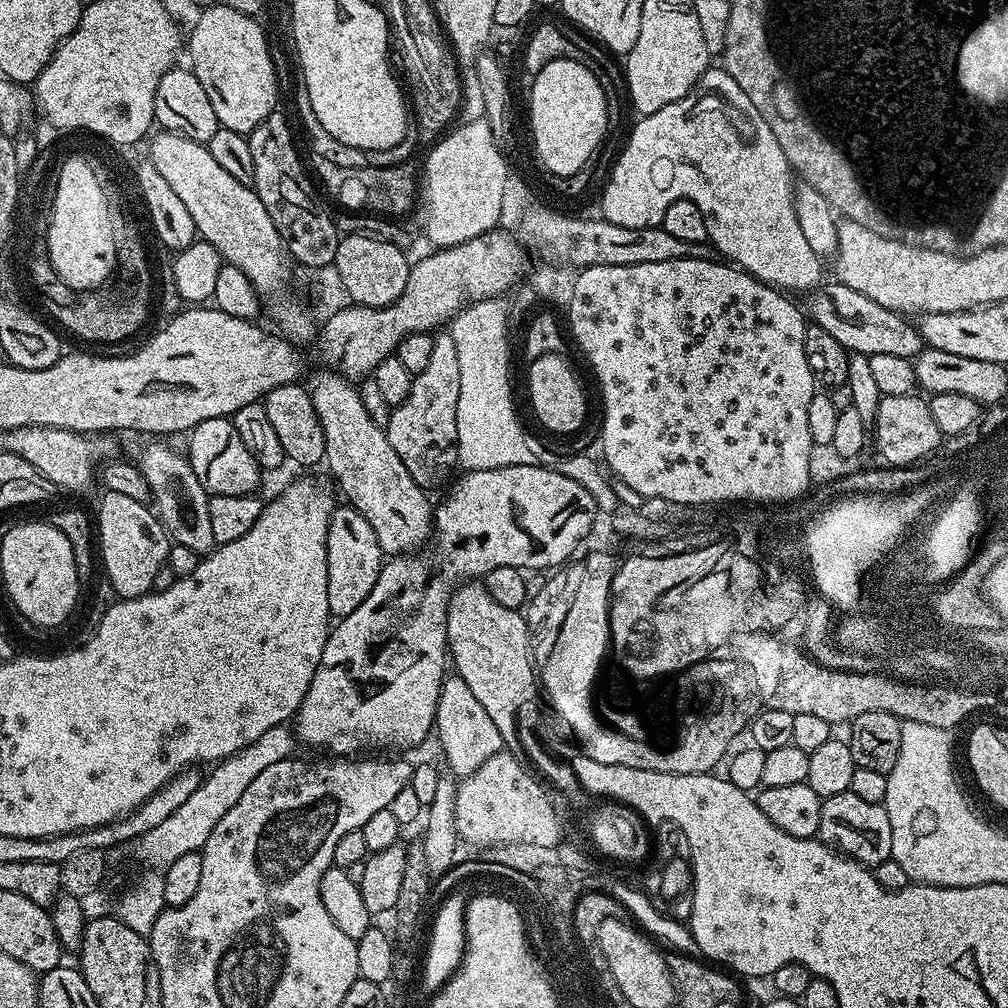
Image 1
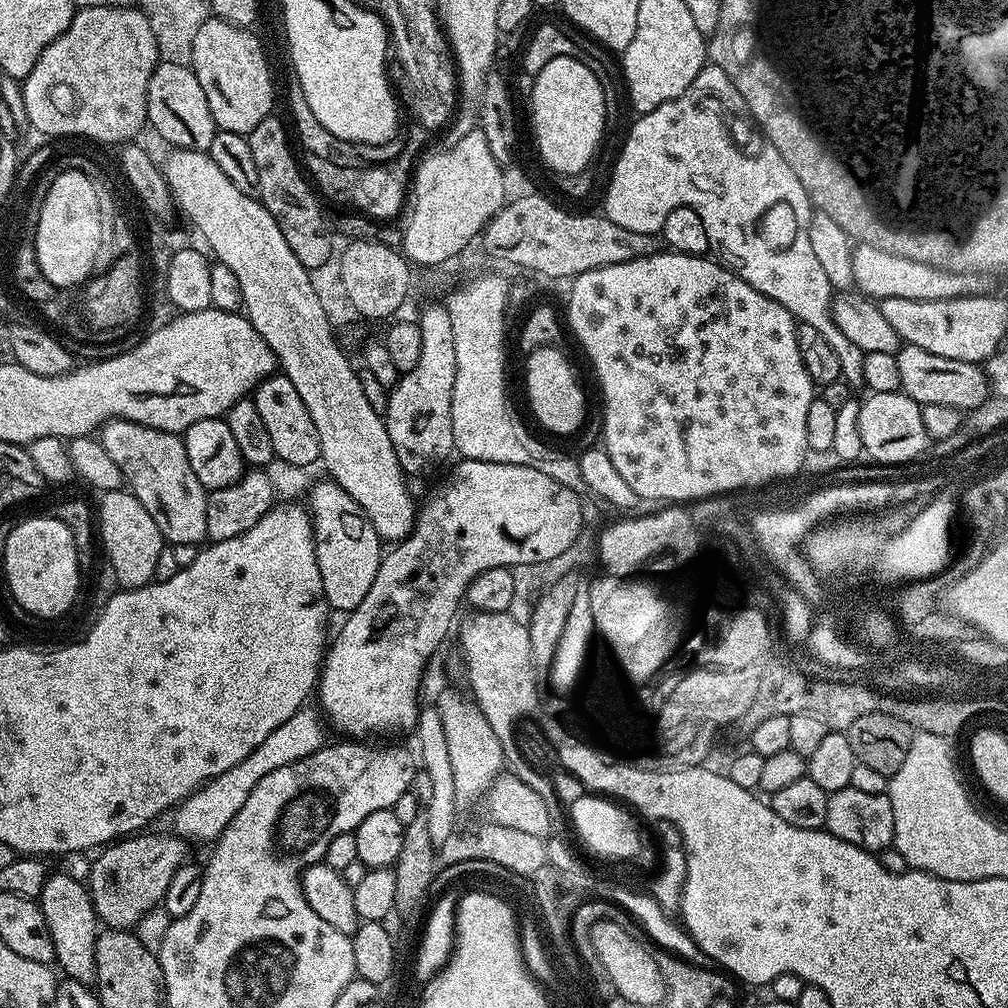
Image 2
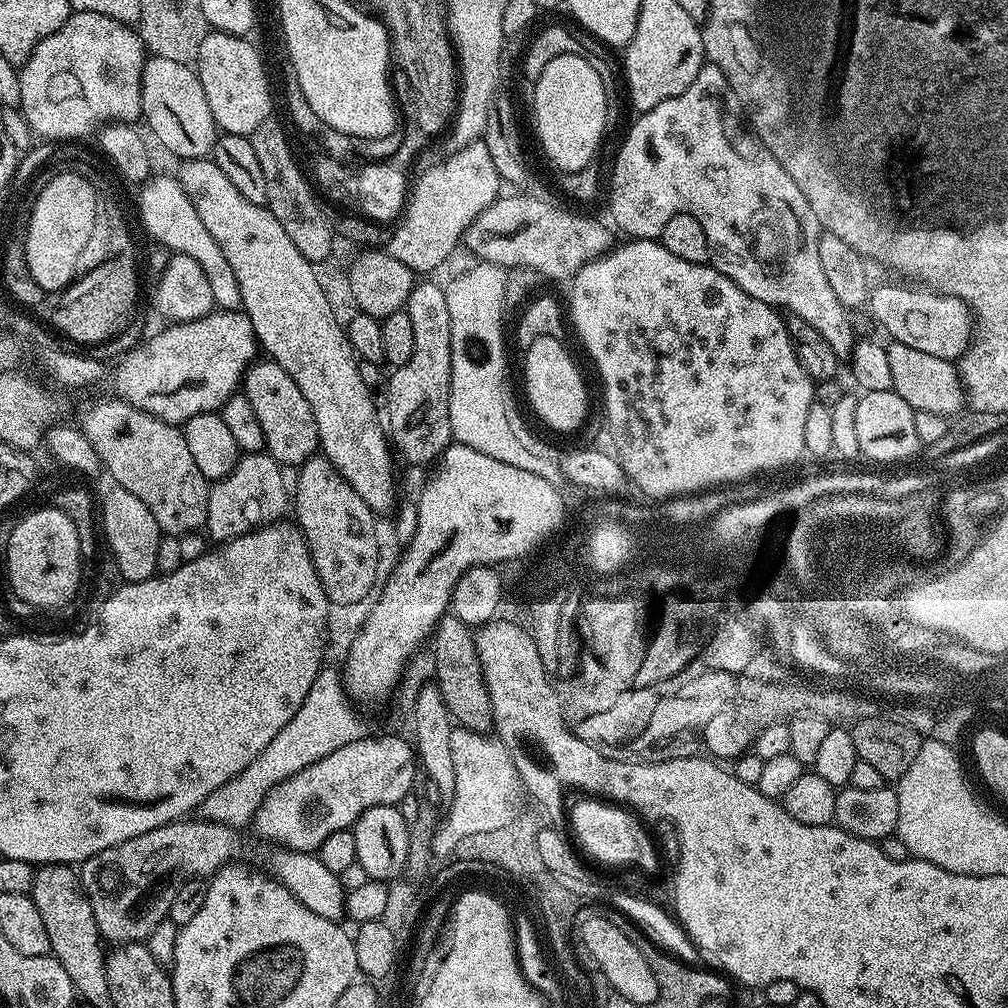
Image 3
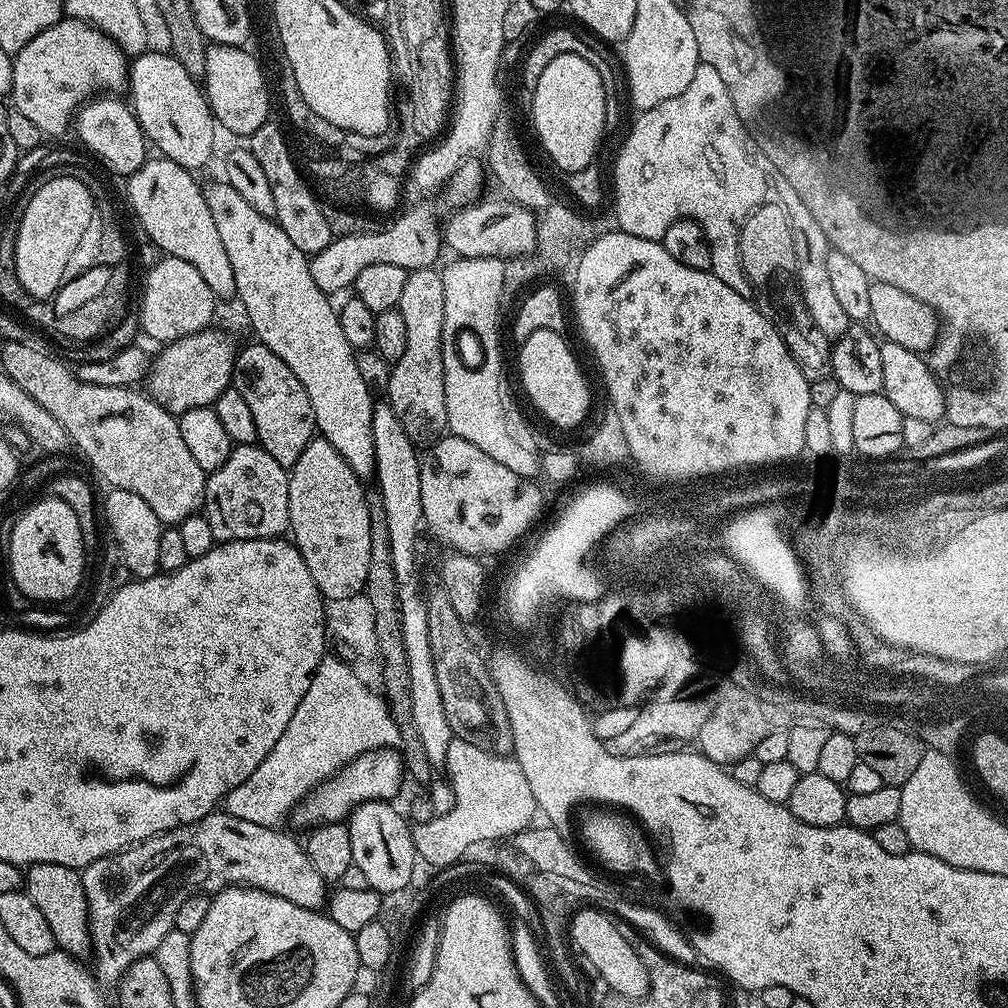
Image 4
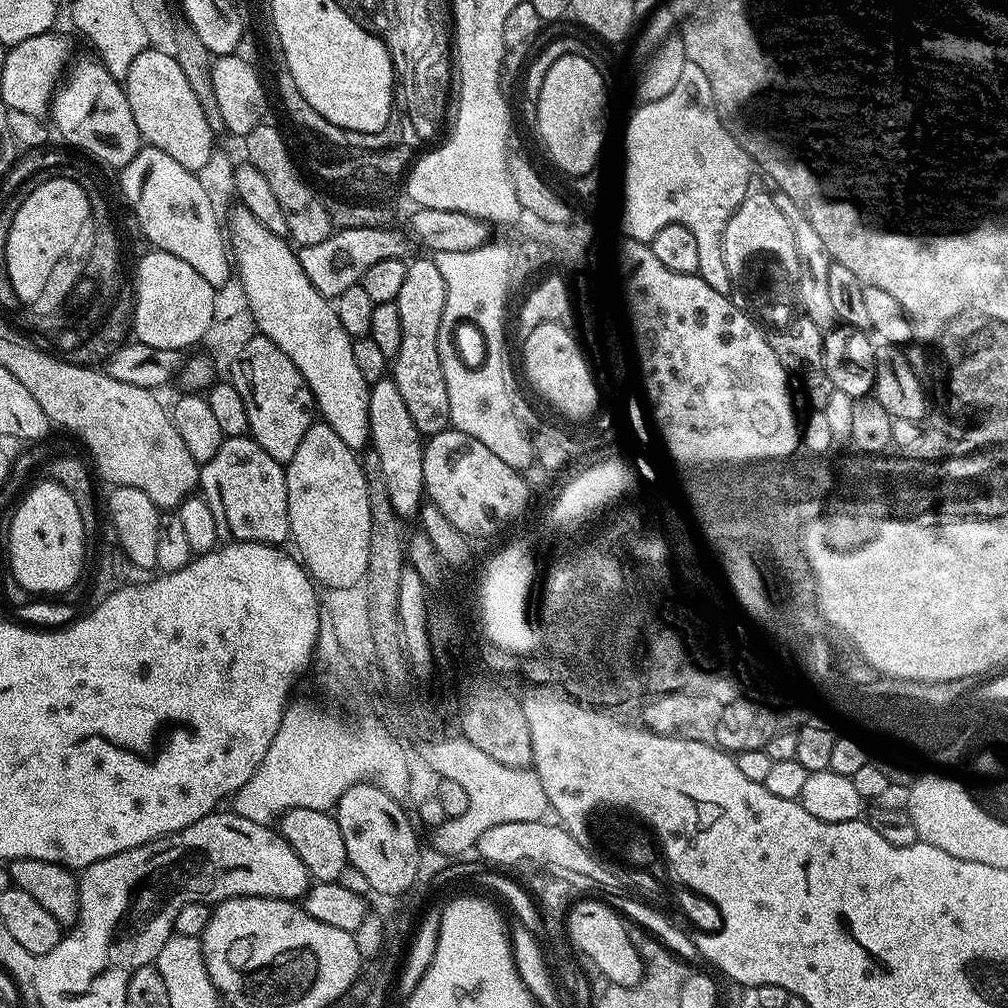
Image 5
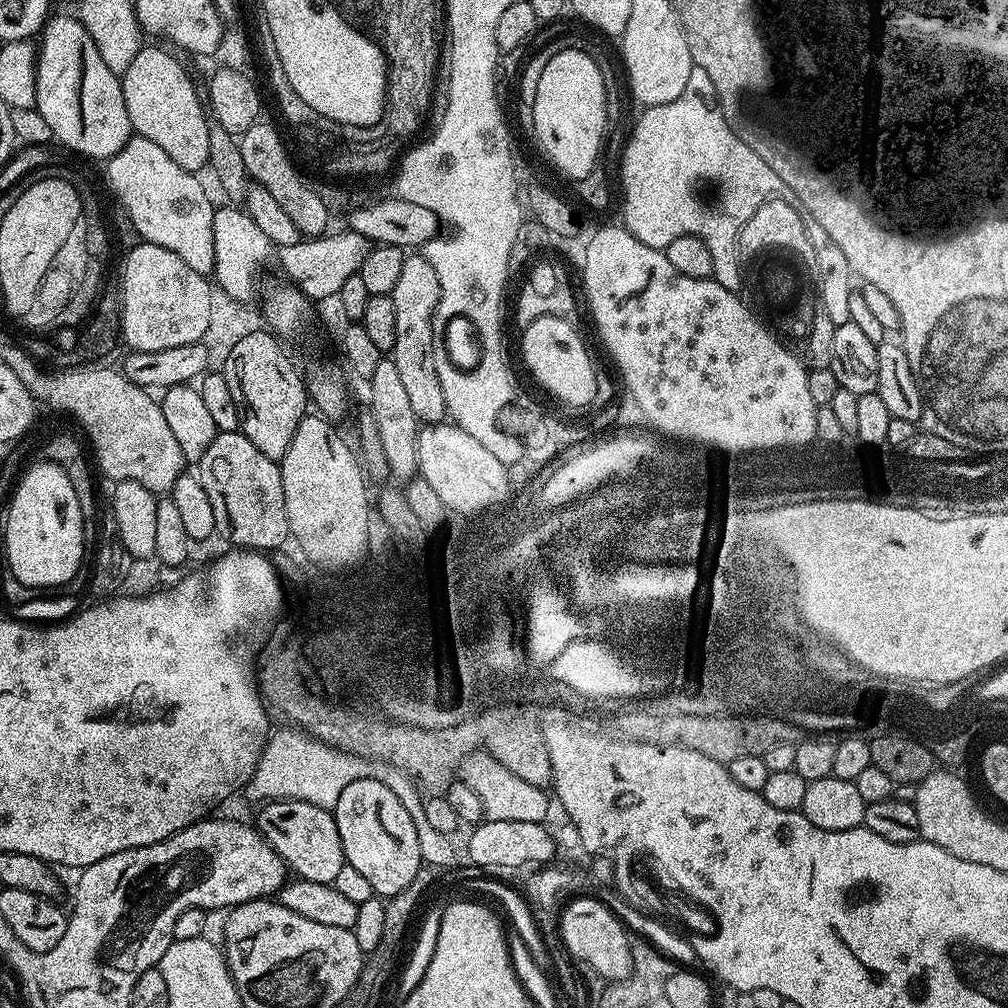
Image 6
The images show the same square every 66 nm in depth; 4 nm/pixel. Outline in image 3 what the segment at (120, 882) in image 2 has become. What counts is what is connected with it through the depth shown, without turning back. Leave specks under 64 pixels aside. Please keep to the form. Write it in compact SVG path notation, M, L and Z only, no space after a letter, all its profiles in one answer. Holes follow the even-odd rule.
M185 818L183 820L176 820L173 824L158 826L154 830L150 830L138 838L122 842L117 848L102 850L98 854L94 854L90 857L89 860L85 860L78 872L79 878L84 884L85 893L89 896L90 906L93 907L94 919L97 923L97 930L100 931L101 937L103 937L107 943L109 940L110 943L108 944L112 946L119 946L122 944L138 944L147 941L148 935L155 932L157 926L159 926L162 921L168 919L170 902L174 902L174 897L178 895L178 890L182 890L185 880L211 878L215 876L216 873L224 867L224 865L233 863L233 861L237 859L236 851L240 848L240 840L236 836L239 836L237 829L226 826L225 824L215 824L214 821L203 818Z

